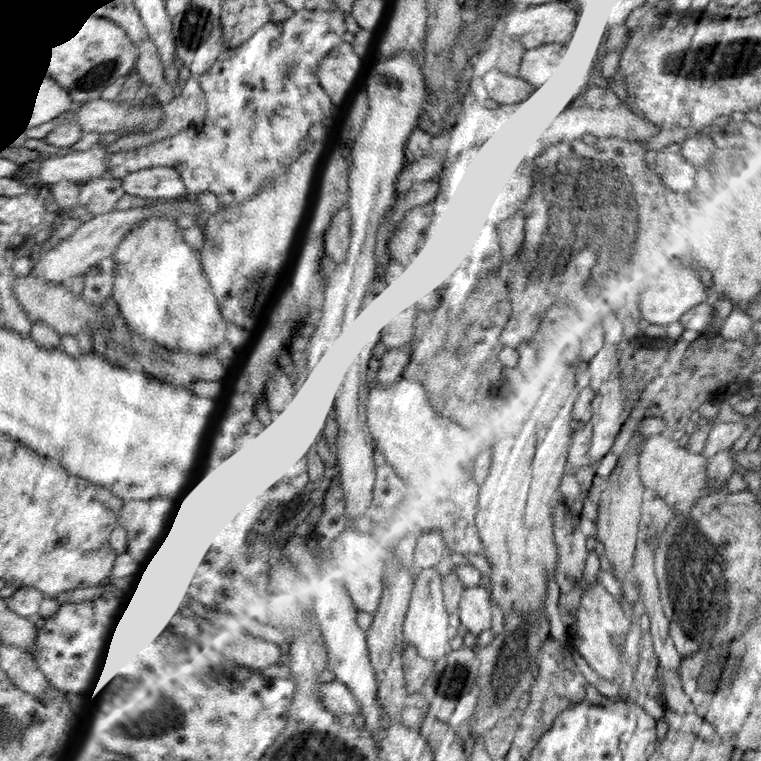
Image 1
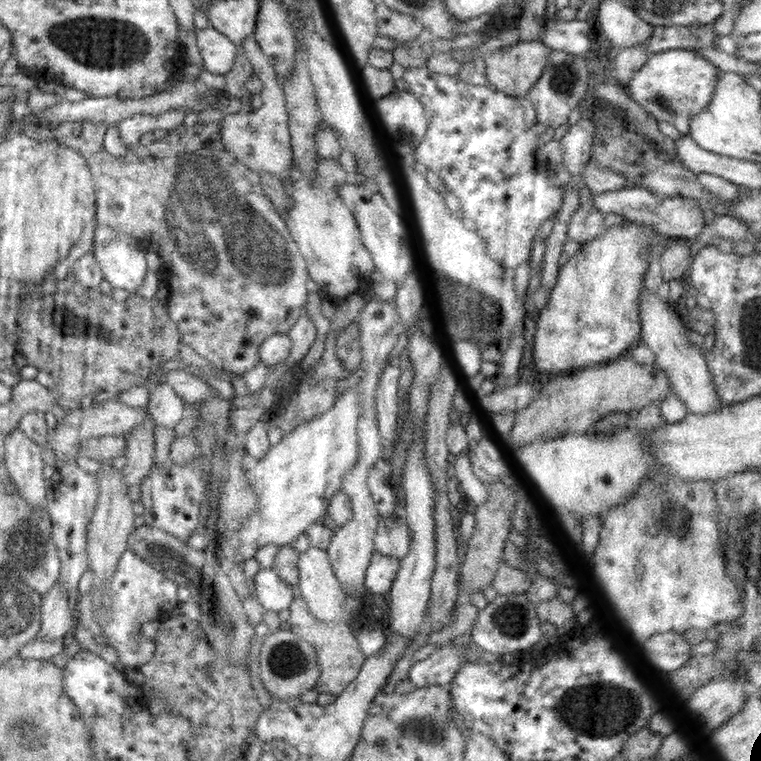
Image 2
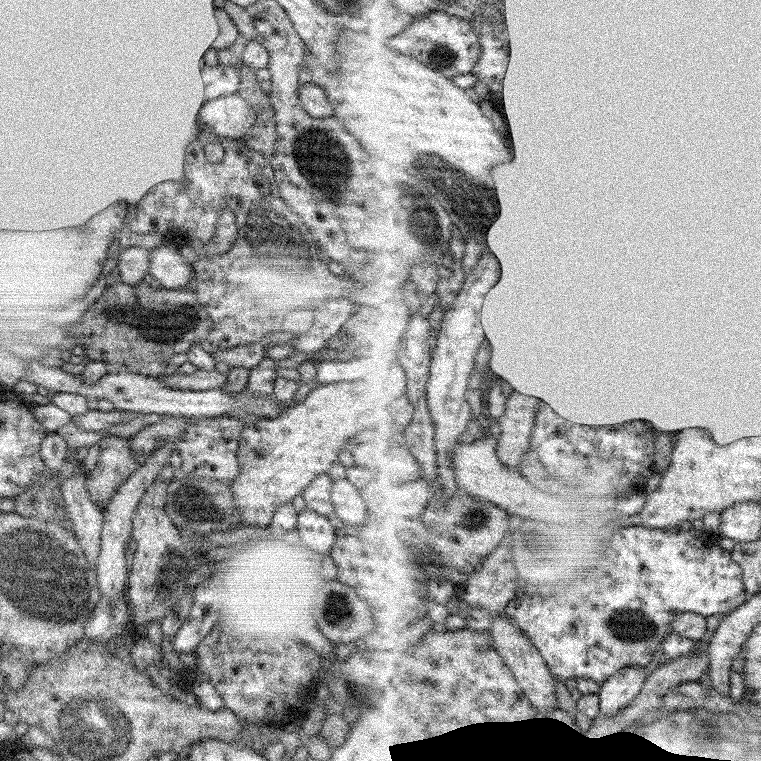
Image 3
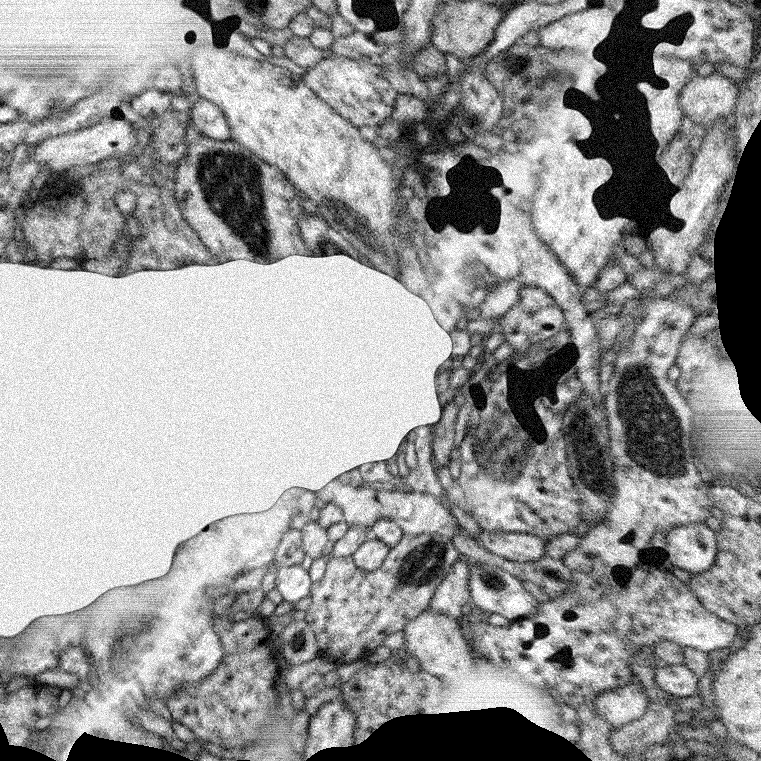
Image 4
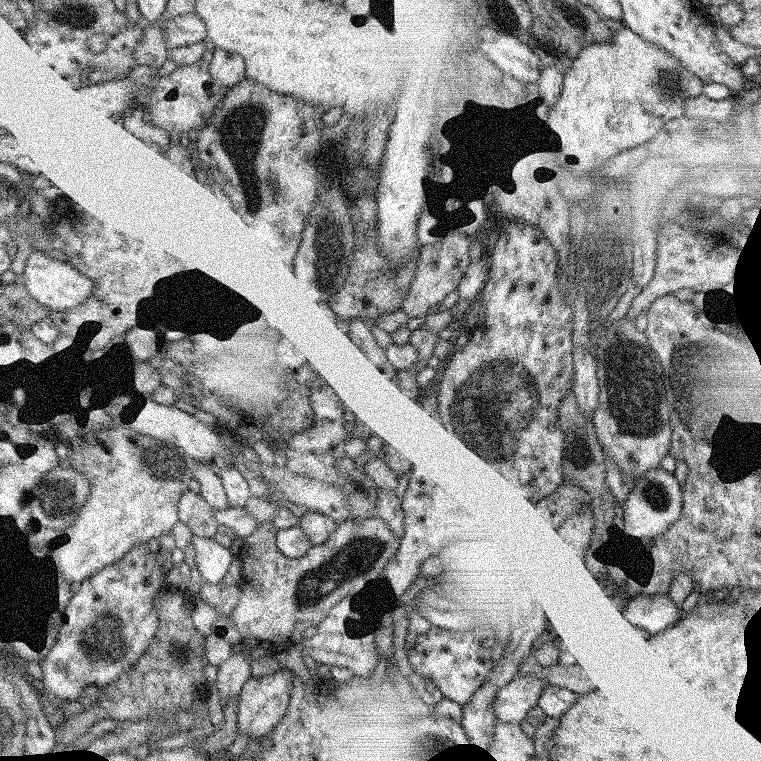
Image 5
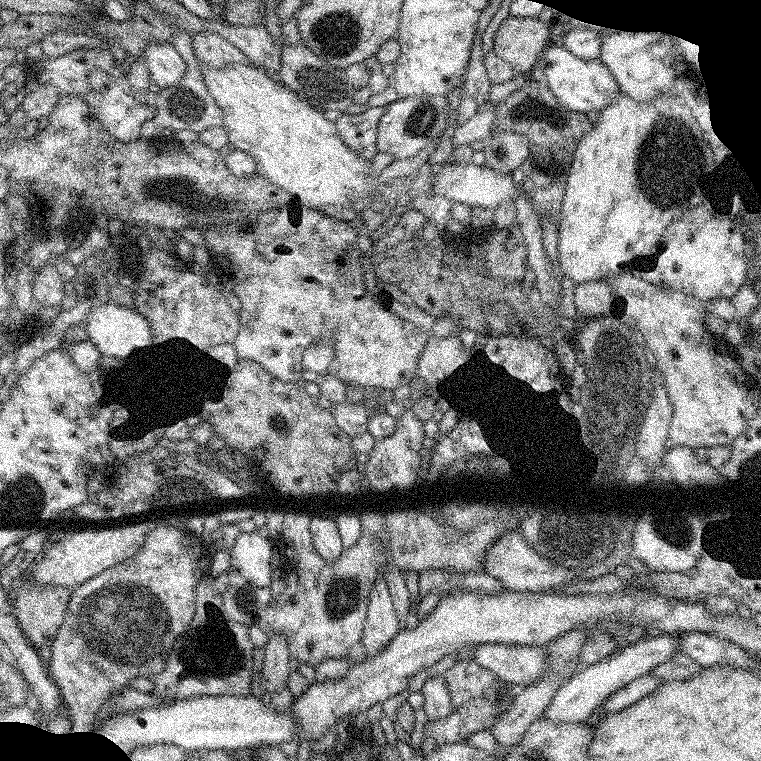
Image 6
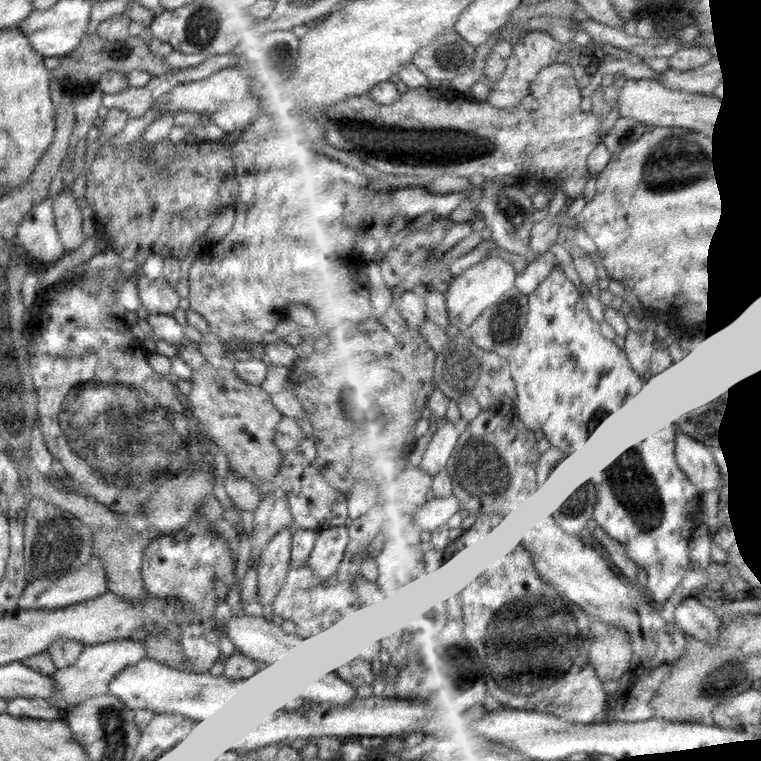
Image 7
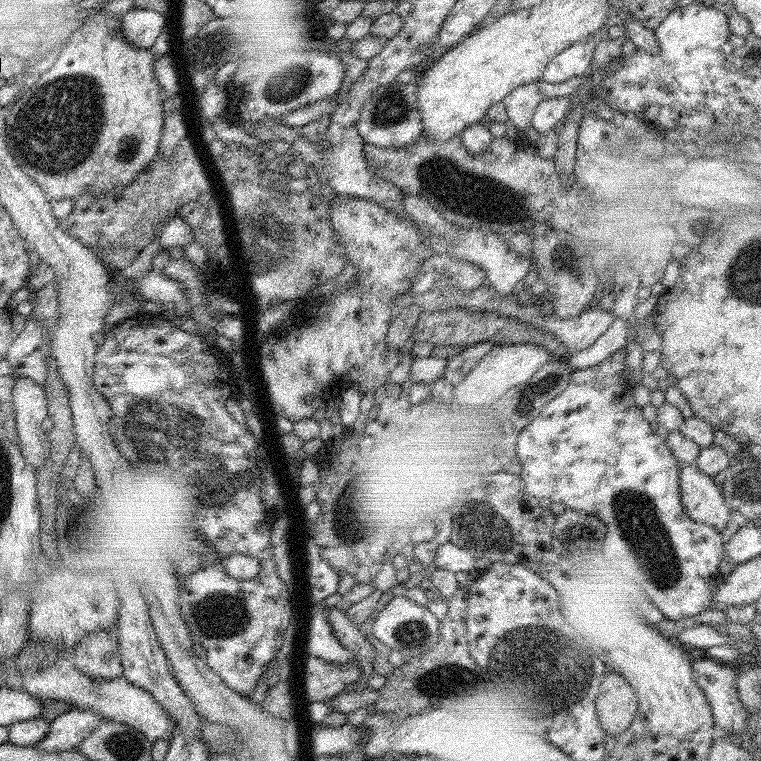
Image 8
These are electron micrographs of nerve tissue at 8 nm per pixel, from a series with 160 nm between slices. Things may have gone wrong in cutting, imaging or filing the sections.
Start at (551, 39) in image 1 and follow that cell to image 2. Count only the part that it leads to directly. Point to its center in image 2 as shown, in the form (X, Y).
(235, 18)

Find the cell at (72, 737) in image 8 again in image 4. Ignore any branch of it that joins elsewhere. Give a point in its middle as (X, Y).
(493, 591)

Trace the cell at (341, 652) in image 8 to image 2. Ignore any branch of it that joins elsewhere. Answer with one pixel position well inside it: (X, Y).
(383, 569)

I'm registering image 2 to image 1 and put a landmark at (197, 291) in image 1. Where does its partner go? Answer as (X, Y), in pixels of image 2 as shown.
(545, 331)

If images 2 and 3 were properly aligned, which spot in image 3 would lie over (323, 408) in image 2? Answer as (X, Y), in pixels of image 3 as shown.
(348, 367)

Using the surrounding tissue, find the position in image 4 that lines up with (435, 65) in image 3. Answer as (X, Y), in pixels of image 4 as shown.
(340, 110)

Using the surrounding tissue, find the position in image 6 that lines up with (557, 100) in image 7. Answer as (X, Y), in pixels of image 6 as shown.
(69, 130)

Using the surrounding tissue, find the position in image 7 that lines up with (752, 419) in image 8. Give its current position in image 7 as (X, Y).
(688, 304)

